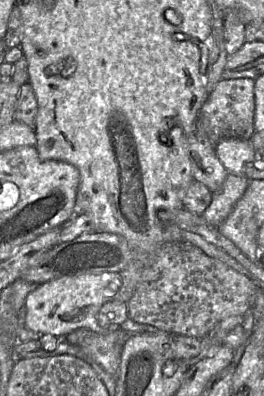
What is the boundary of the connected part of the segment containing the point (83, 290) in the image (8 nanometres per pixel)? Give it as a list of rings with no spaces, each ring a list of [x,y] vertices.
[[[104,272],[62,276],[39,284],[25,299],[25,327],[57,338],[65,338],[78,328],[96,331],[100,308],[117,296],[121,283],[118,272]]]

